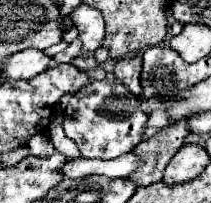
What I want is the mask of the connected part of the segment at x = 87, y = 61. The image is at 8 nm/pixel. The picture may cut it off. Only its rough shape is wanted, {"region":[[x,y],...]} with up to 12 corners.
{"region":[[80,54],[72,62],[82,70],[94,70],[98,66],[92,54]]}

